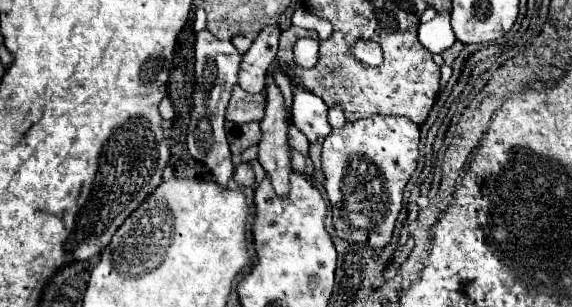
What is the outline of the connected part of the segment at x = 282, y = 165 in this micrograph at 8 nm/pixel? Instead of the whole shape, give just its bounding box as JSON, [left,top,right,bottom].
[258,74,292,196]

